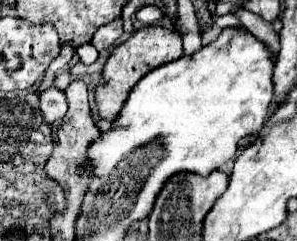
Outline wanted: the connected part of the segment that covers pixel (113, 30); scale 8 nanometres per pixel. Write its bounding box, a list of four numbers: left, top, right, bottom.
[91,18,124,50]

